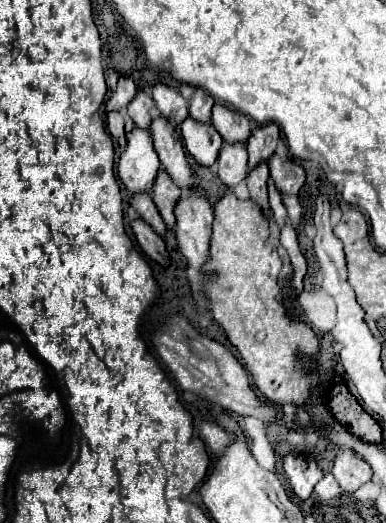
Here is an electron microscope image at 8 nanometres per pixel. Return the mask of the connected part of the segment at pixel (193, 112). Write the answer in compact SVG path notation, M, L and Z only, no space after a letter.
M195 90L191 102L189 102L189 116L197 122L209 122L211 120L211 108L215 100L213 96L205 94L205 90Z

